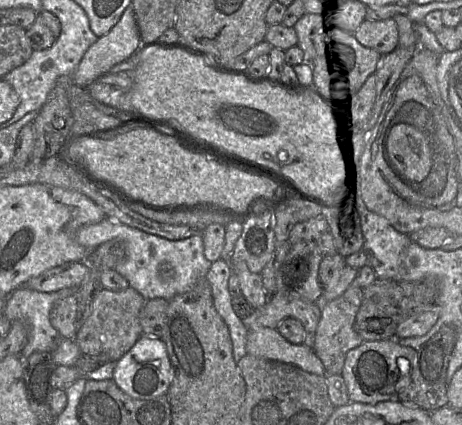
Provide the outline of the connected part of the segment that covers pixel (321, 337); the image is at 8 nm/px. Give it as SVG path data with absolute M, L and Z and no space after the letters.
M351 284L338 298L321 304L321 318L316 330L313 351L322 361L328 374L342 374L347 352L364 342L354 329L362 298L363 288Z

